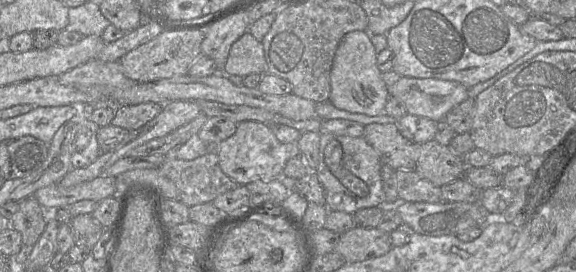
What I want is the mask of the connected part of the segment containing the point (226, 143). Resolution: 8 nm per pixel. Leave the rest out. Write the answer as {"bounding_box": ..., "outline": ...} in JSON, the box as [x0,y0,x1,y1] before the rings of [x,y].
{"bounding_box":[219,121,297,185],"outline":[[[242,121],[237,124],[236,132],[221,142],[219,165],[222,171],[238,185],[247,185],[253,181],[269,182],[280,178],[287,161],[297,153],[296,143],[282,143],[273,133],[271,126],[258,121]]]}

